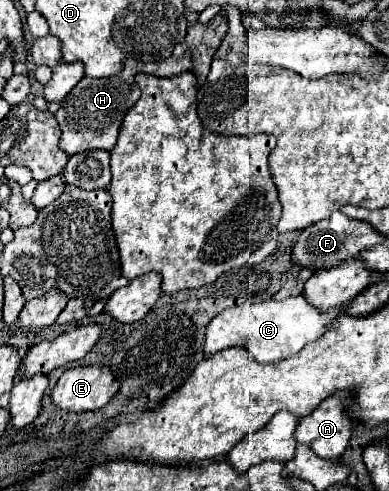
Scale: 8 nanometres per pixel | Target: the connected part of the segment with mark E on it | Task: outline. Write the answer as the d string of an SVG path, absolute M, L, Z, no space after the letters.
M78 366L60 376L50 392L50 400L66 412L88 412L102 408L116 392L118 382L108 368Z

